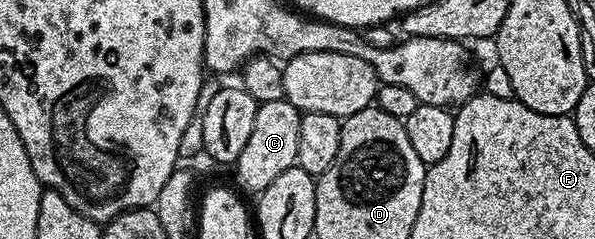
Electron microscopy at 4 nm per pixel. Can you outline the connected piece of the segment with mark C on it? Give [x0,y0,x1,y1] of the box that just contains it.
[233,99,301,195]

